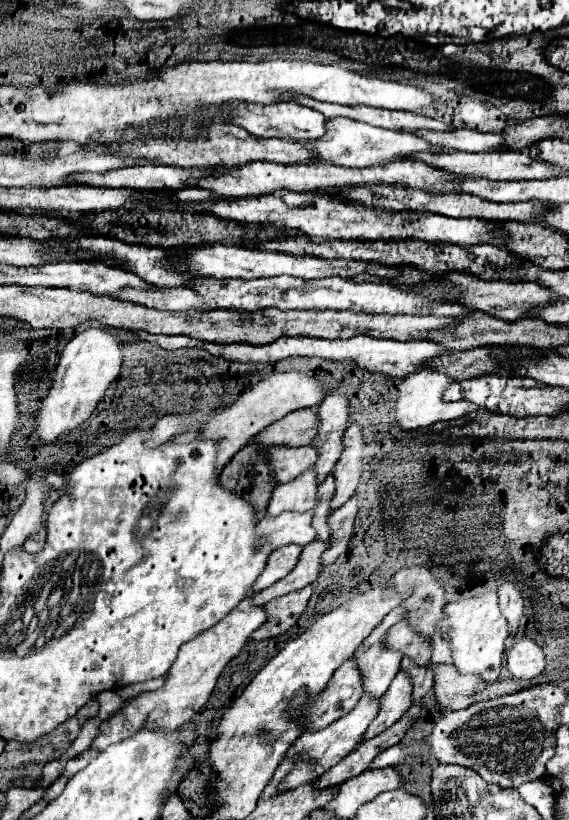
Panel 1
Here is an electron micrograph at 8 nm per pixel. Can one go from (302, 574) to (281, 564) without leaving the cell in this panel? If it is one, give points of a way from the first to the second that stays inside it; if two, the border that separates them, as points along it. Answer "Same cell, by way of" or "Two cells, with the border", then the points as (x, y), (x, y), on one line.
Two cells, with the border (254, 593), (258, 593), (264, 590), (264, 588), (269, 588), (272, 584), (278, 583), (278, 580), (285, 578), (298, 563), (303, 547)

